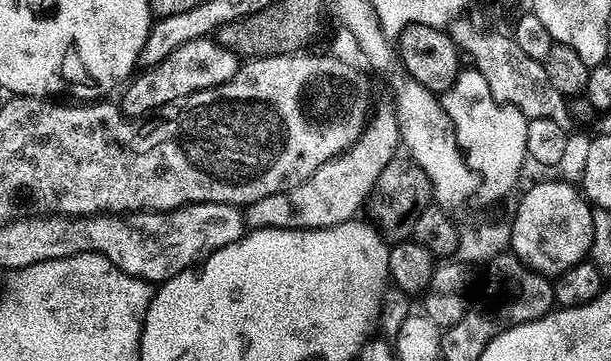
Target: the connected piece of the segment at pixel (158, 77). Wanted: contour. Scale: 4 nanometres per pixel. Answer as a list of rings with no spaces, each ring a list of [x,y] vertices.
[[[213,37],[190,40],[156,67],[144,70],[141,76],[138,74],[124,88],[126,91],[123,110],[130,117],[145,117],[150,113],[160,112],[169,103],[178,103],[197,91],[230,83],[236,77],[238,66],[239,57],[233,51],[218,44]]]

